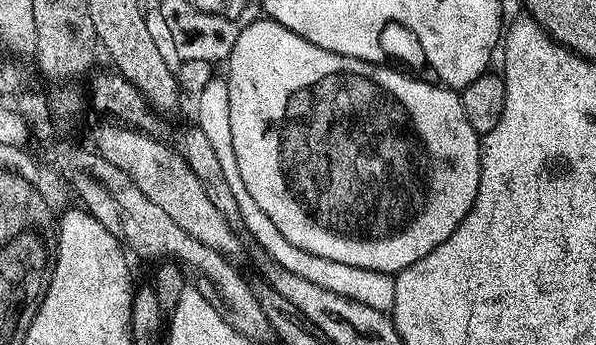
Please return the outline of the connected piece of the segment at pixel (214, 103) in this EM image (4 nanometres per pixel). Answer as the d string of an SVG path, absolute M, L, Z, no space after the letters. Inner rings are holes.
M219 74L212 75L205 90L201 90L201 94L194 97L193 104L195 104L196 120L194 123L204 132L205 137L209 138L210 145L213 146L214 153L221 162L222 173L225 174L226 181L229 182L230 189L233 190L233 195L241 208L246 231L259 242L257 244L277 263L282 264L286 270L293 271L298 277L305 278L306 281L313 282L314 285L324 287L325 290L351 299L353 302L386 314L390 313L395 307L395 276L392 273L365 270L361 266L348 266L345 262L333 262L333 258L314 256L293 246L293 242L289 242L289 238L285 238L285 234L281 234L281 230L277 230L277 226L269 222L269 217L259 209L257 202L253 202L249 190L245 190L241 170L237 167L237 154L233 154L233 130L229 127L229 86L226 79Z

